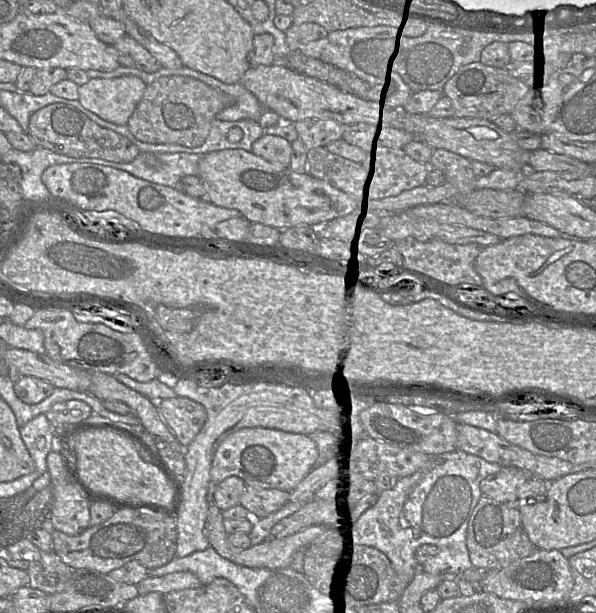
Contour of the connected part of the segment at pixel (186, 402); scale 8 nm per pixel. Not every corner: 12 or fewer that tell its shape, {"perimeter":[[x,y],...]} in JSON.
{"perimeter":[[186,397],[157,408],[184,449],[207,421],[206,408]]}

